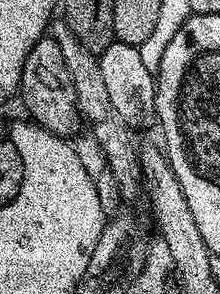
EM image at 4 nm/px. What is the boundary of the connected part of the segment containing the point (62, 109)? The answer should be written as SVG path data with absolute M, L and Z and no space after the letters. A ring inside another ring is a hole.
M50 37L40 39L34 49L26 53L18 99L24 102L25 109L29 111L25 112L32 122L42 125L50 133L72 137L72 134L82 127L80 109L74 97L74 81L70 81L70 69L66 69L66 61L62 61L62 53Z

